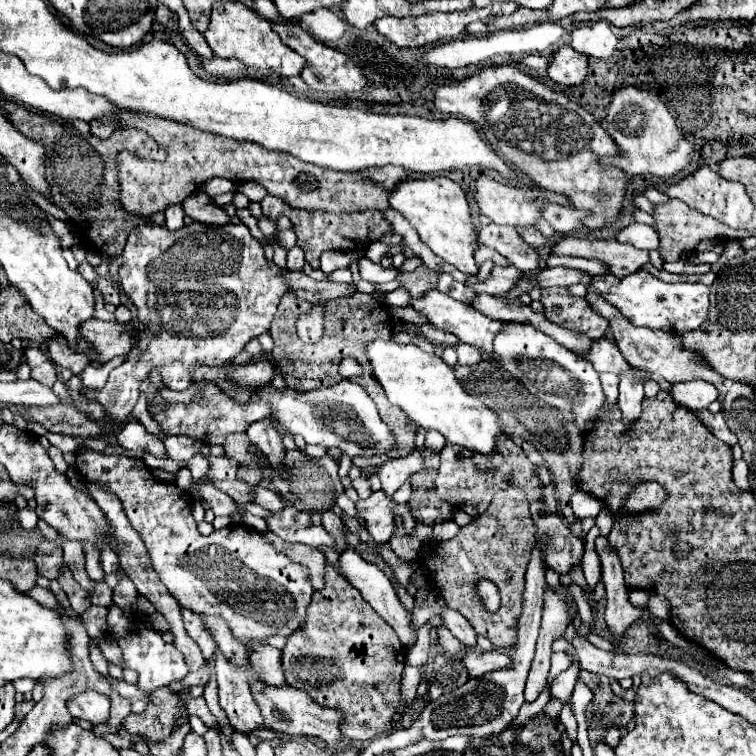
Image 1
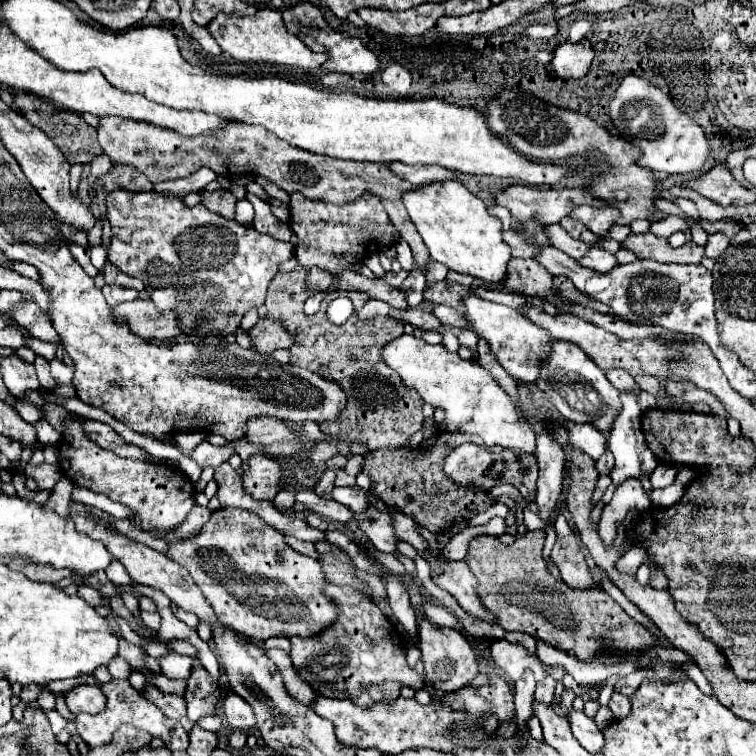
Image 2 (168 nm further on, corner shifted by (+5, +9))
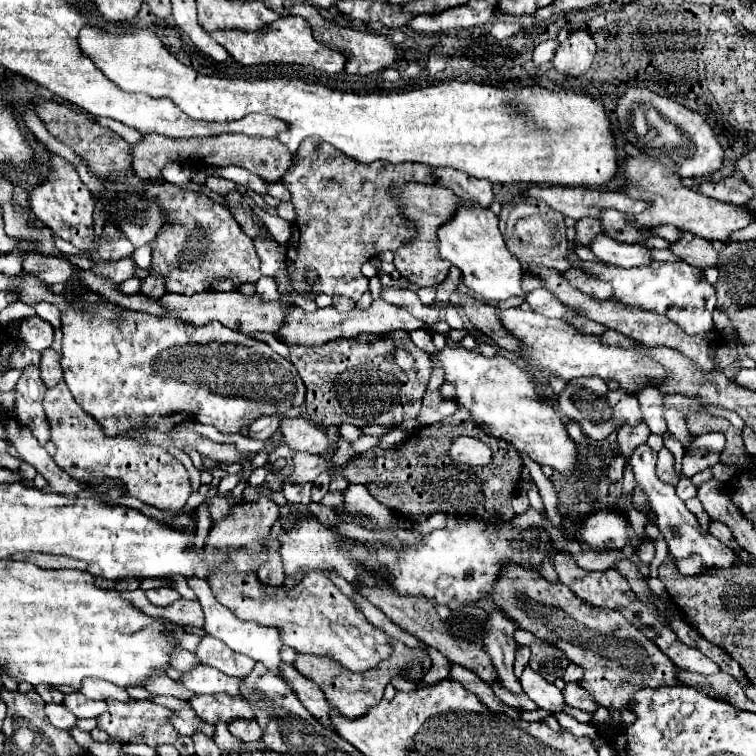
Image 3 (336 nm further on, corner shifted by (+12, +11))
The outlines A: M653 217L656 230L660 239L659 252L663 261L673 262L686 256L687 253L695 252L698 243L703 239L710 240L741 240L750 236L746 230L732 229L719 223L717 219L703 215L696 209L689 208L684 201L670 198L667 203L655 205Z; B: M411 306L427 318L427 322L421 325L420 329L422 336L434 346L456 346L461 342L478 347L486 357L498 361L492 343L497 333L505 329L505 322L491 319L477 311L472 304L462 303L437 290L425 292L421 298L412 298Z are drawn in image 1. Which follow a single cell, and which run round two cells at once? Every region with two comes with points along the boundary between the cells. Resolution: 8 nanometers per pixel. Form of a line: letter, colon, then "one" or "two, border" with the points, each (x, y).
A: one
B: two, border (427, 322), (429, 321), (439, 328), (451, 332), (459, 341)

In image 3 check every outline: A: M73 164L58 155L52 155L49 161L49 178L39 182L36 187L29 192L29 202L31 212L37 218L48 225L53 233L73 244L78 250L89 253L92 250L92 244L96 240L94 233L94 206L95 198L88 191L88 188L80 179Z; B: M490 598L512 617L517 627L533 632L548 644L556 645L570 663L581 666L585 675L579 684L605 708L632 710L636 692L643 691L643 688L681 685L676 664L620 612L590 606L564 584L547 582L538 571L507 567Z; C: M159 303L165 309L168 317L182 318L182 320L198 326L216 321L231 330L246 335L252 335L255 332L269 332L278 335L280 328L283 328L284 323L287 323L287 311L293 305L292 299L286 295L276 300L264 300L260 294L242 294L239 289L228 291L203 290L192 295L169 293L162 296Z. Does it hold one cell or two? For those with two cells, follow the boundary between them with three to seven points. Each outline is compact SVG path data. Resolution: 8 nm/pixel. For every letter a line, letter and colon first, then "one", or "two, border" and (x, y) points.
A: one
B: one
C: one

